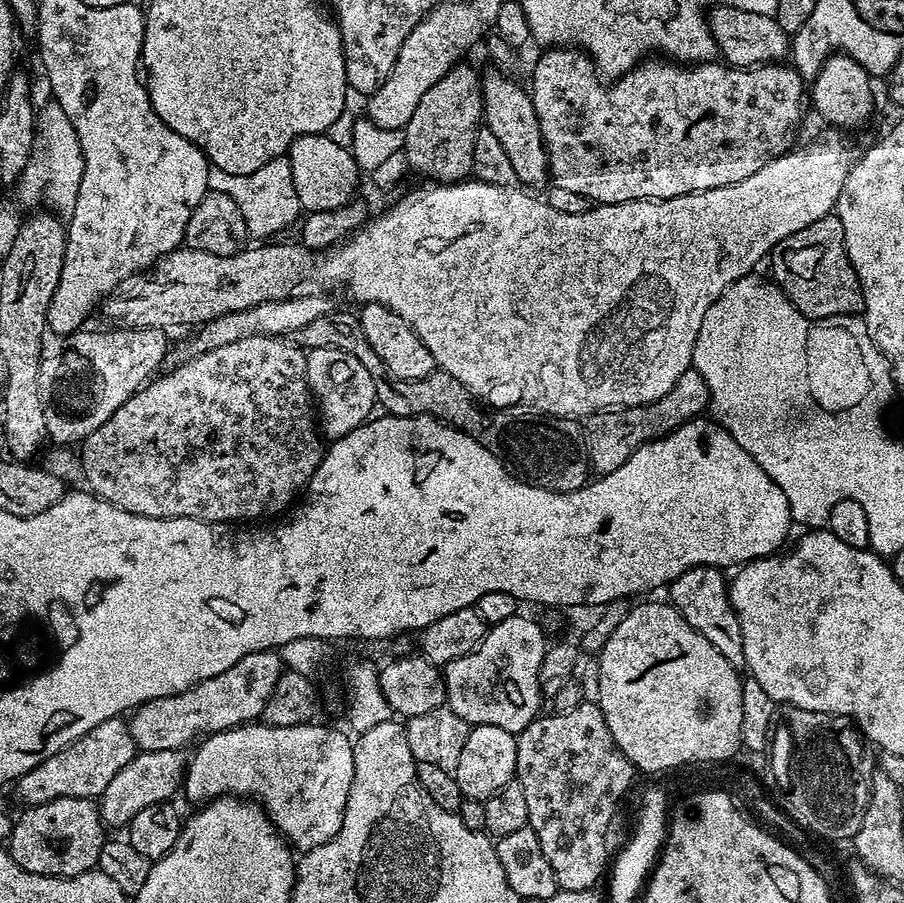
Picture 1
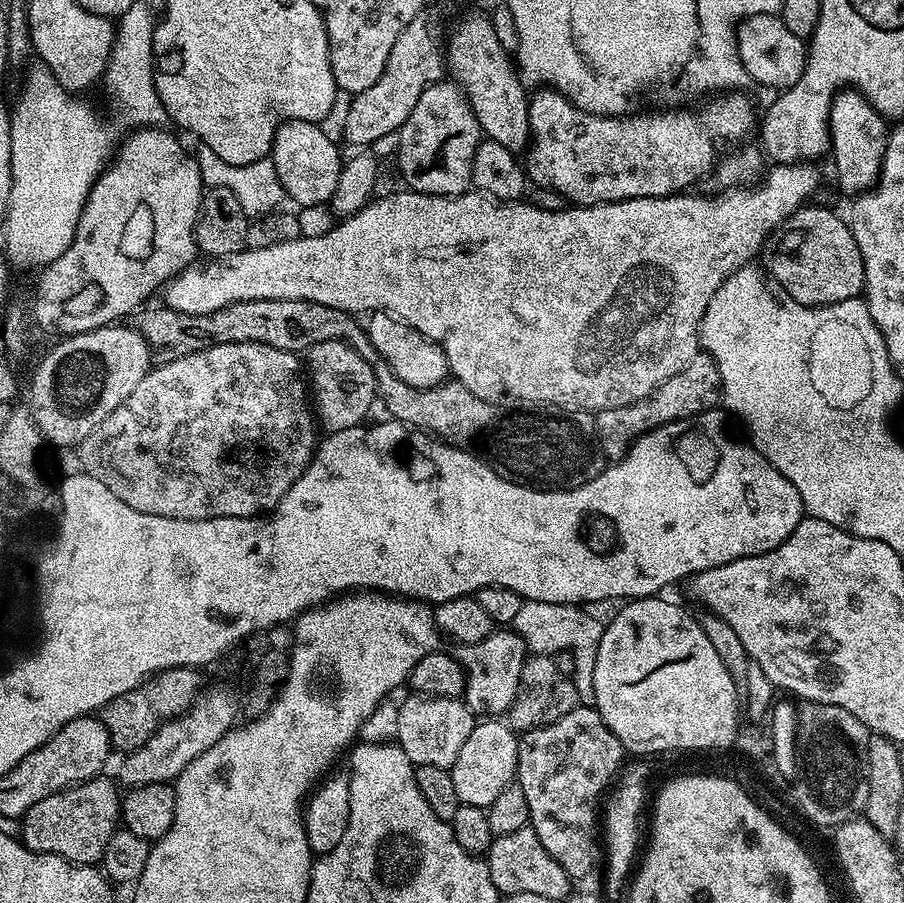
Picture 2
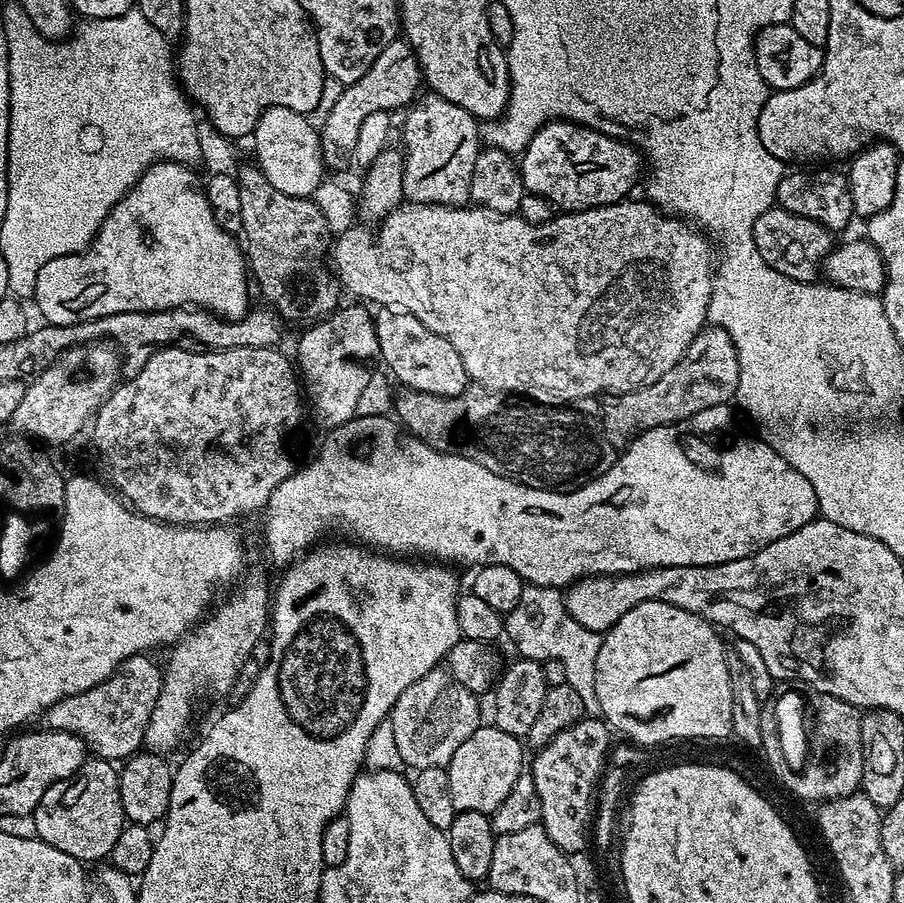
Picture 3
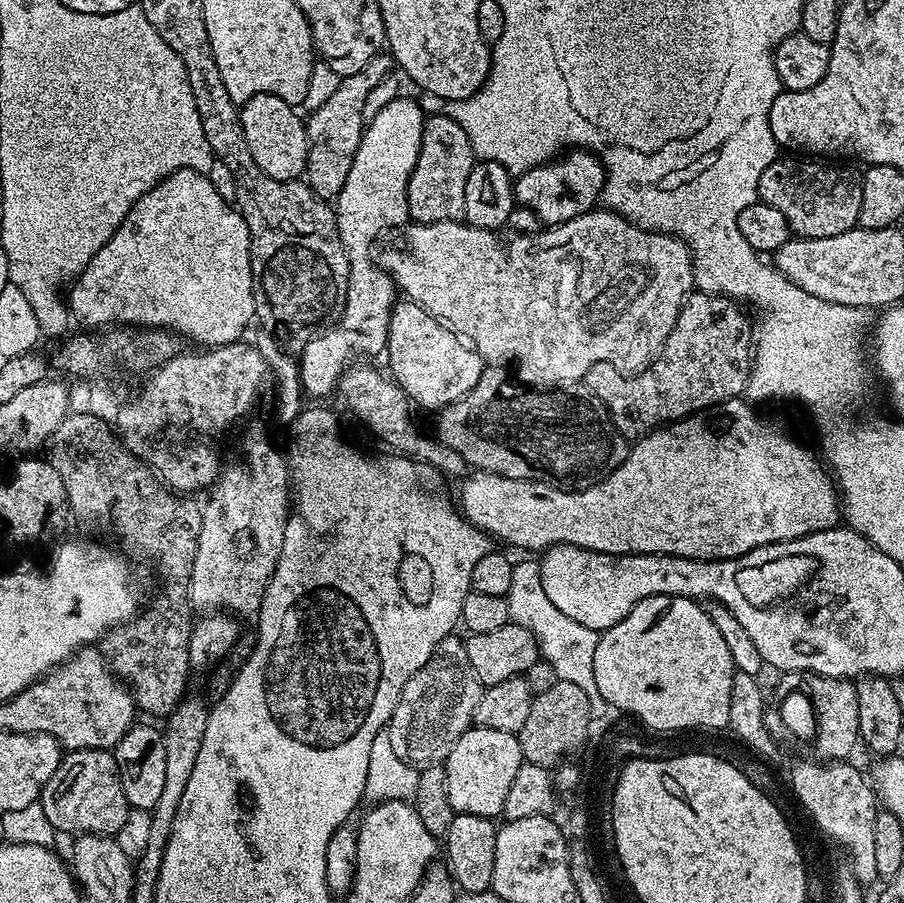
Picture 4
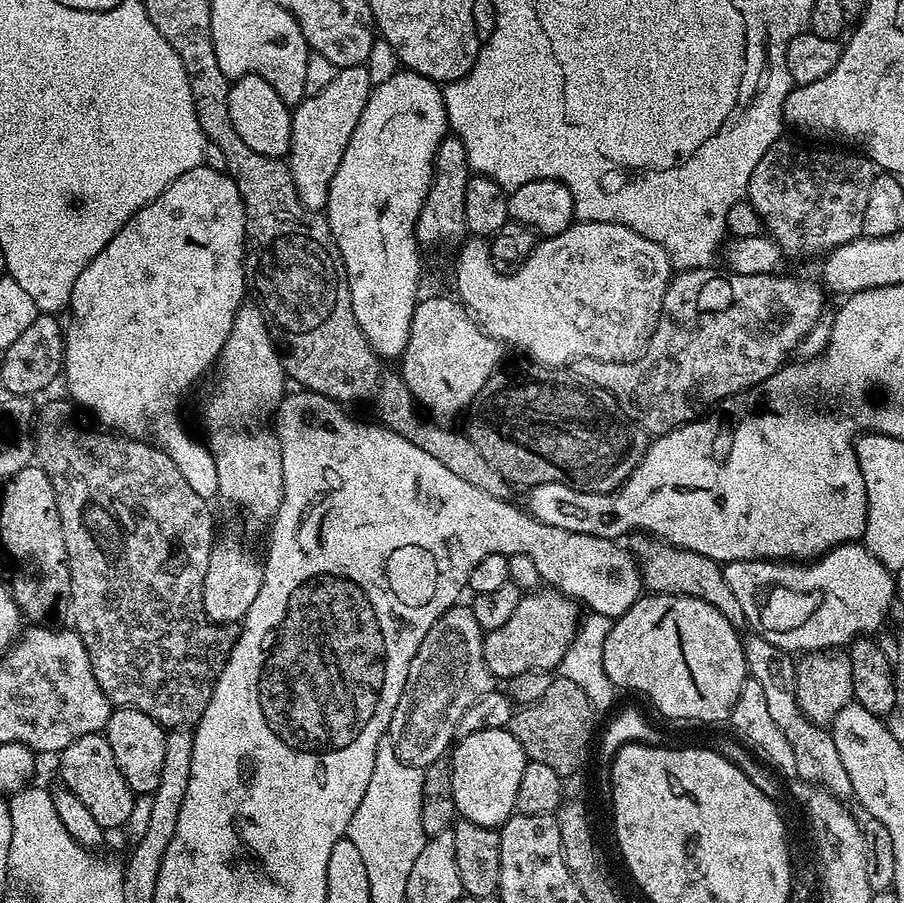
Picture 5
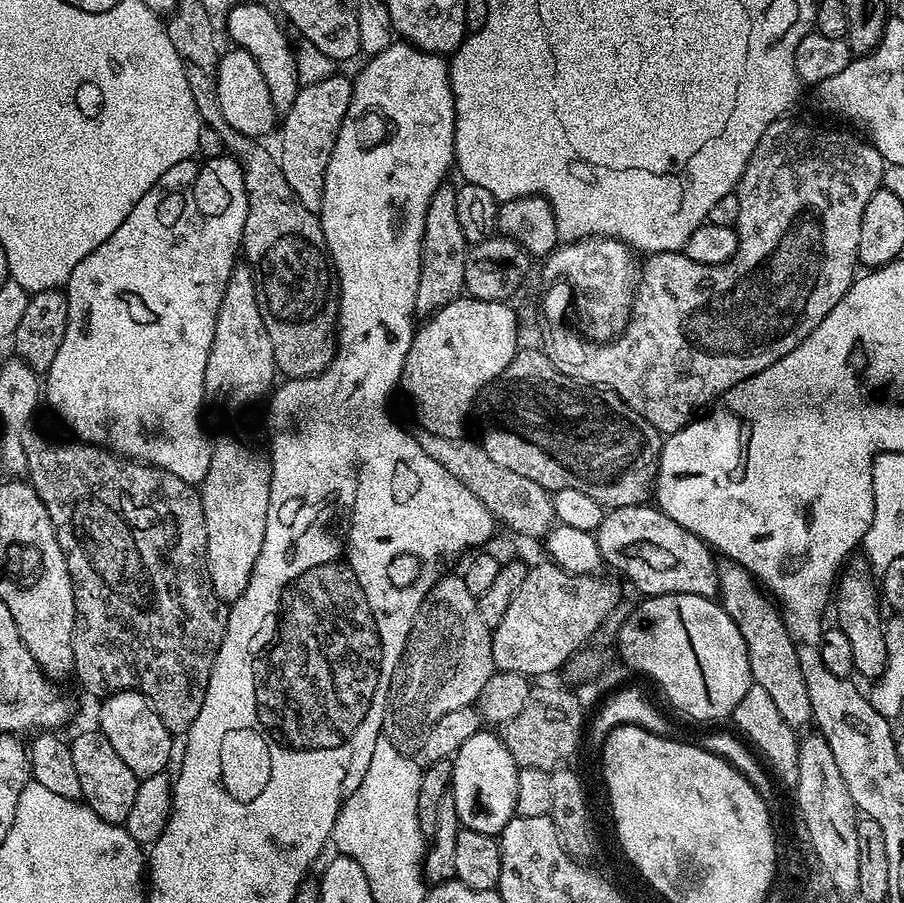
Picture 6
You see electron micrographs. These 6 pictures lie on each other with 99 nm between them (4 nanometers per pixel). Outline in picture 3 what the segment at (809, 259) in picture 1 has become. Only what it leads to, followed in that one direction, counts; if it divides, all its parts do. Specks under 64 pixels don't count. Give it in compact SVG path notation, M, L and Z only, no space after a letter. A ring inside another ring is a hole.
M779 206L758 214L752 224L752 233L754 246L758 246L758 254L762 254L766 266L774 266L778 274L786 274L786 278L794 278L803 284L811 284L821 275L822 261L834 247L833 233L826 226Z

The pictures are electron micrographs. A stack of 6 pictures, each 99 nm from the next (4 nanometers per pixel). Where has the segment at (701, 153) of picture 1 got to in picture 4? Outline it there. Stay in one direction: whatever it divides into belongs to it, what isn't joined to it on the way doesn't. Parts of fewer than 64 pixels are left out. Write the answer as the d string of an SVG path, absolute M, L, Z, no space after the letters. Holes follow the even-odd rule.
M568 150L562 158L547 160L542 166L534 166L534 170L526 170L515 177L512 189L519 207L534 210L541 225L555 226L584 216L601 203L605 171L595 152Z

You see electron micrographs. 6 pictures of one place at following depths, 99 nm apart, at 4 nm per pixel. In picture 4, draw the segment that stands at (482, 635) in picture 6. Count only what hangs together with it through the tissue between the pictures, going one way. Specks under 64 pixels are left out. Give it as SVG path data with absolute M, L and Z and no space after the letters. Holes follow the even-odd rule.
M453 634L446 637L436 648L436 654L402 690L402 698L398 698L398 706L394 710L391 720L386 725L386 731L390 738L390 746L398 758L402 758L407 764L413 766L427 766L441 763L454 750L454 742L462 738L462 734L468 728L473 727L472 715L482 698L485 685L474 674L470 662L466 658L466 646L459 635Z

